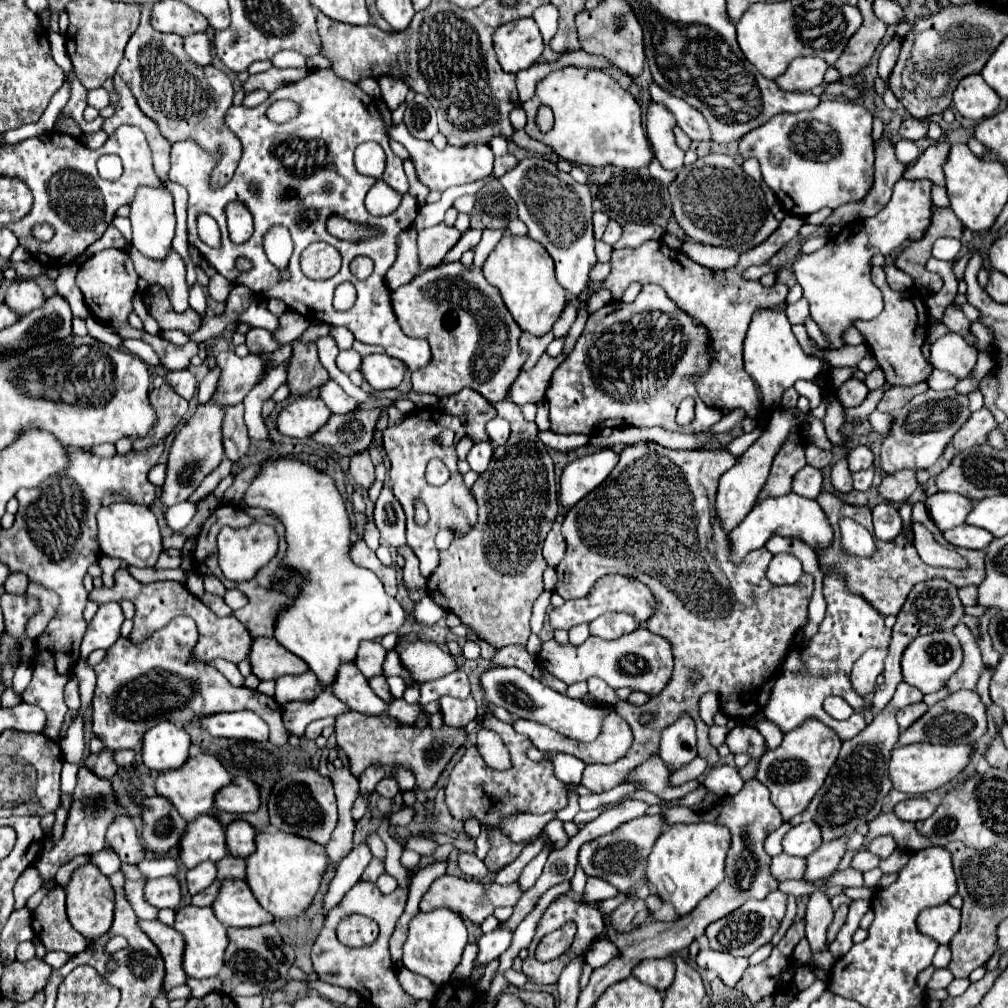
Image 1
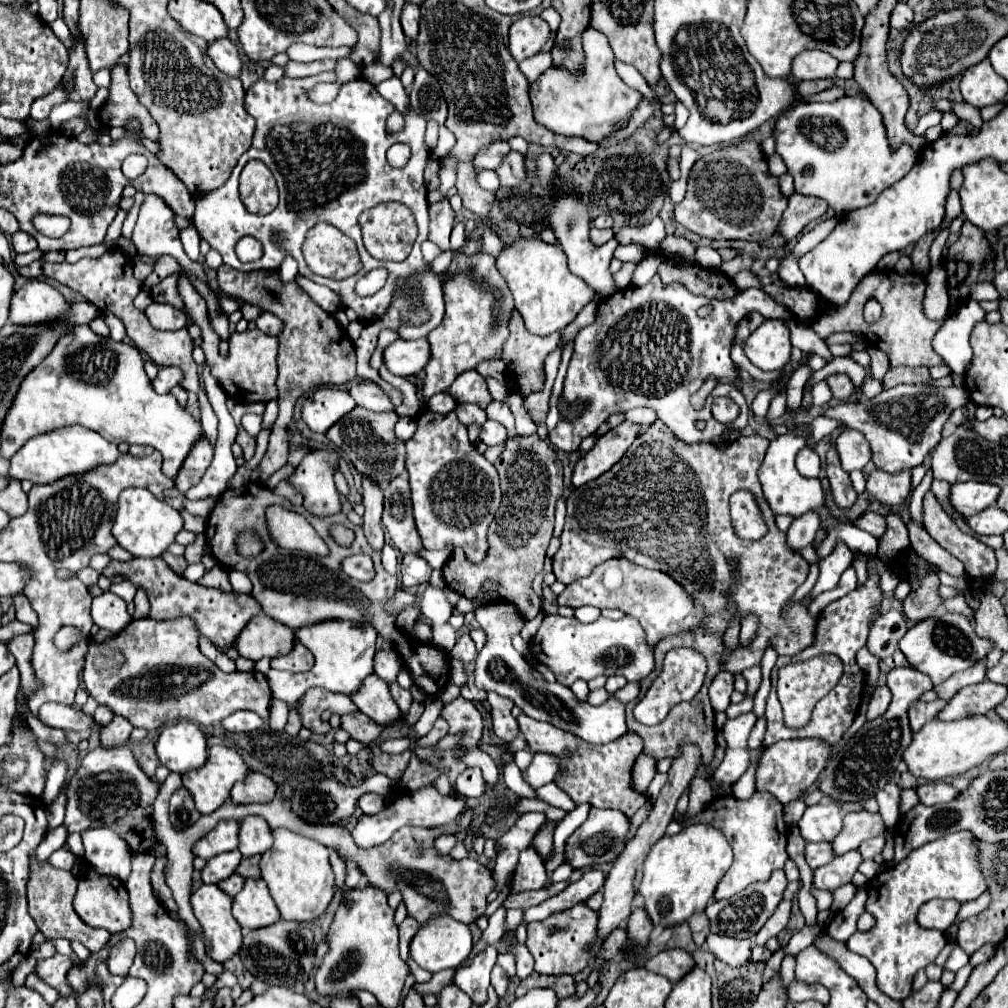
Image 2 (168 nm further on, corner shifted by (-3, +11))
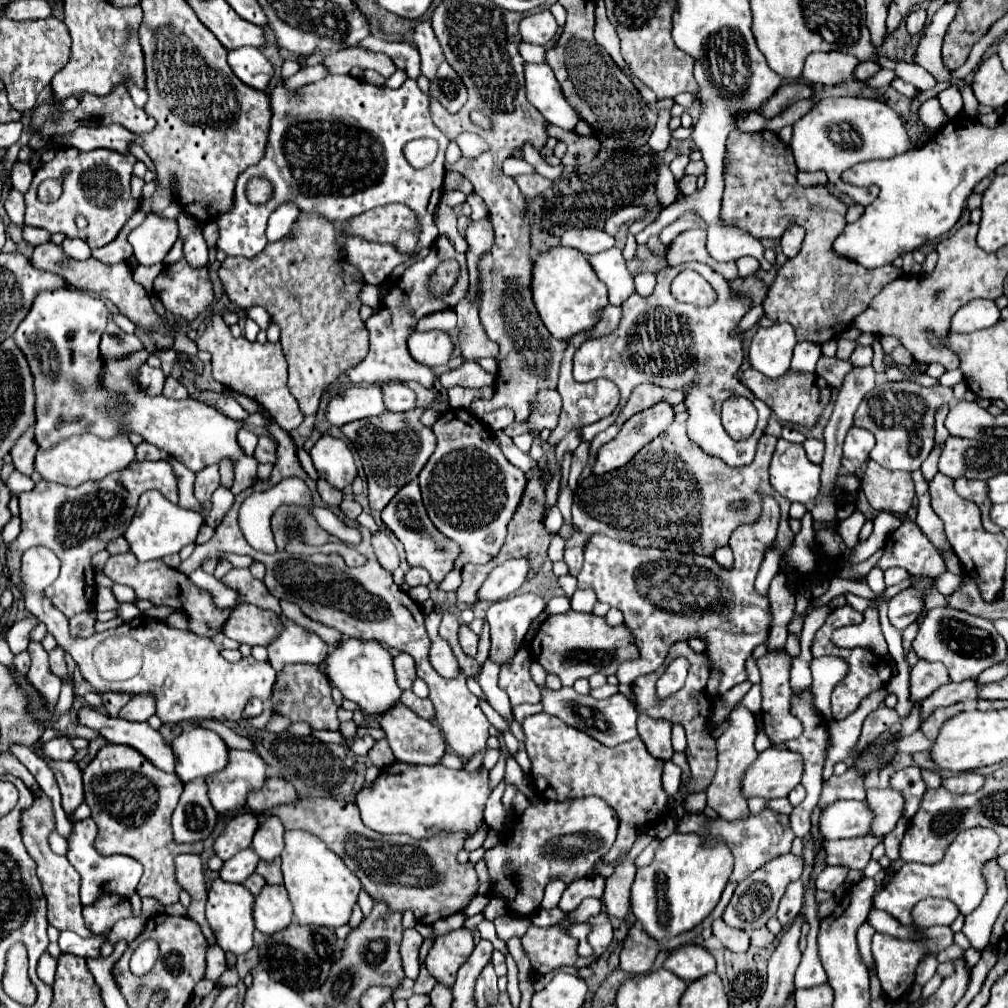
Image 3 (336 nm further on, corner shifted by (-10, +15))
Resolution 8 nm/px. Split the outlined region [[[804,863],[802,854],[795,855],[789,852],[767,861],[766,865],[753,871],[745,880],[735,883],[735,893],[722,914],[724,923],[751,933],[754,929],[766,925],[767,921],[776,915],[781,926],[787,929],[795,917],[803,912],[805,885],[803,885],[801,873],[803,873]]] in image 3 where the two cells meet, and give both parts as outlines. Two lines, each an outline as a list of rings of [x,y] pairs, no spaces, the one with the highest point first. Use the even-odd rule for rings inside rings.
[[[789,852],[785,855],[780,855],[780,857],[775,857],[771,861],[767,861],[766,865],[753,871],[745,880],[735,883],[735,893],[733,893],[728,903],[729,905],[725,907],[725,912],[722,914],[724,923],[748,933],[766,925],[767,921],[773,915],[776,915],[780,899],[785,894],[787,886],[801,878],[804,863],[802,854],[795,855]]]
[[[797,879],[787,886],[785,894],[780,899],[776,918],[784,929],[787,929],[795,917],[803,912],[804,889],[803,879]]]

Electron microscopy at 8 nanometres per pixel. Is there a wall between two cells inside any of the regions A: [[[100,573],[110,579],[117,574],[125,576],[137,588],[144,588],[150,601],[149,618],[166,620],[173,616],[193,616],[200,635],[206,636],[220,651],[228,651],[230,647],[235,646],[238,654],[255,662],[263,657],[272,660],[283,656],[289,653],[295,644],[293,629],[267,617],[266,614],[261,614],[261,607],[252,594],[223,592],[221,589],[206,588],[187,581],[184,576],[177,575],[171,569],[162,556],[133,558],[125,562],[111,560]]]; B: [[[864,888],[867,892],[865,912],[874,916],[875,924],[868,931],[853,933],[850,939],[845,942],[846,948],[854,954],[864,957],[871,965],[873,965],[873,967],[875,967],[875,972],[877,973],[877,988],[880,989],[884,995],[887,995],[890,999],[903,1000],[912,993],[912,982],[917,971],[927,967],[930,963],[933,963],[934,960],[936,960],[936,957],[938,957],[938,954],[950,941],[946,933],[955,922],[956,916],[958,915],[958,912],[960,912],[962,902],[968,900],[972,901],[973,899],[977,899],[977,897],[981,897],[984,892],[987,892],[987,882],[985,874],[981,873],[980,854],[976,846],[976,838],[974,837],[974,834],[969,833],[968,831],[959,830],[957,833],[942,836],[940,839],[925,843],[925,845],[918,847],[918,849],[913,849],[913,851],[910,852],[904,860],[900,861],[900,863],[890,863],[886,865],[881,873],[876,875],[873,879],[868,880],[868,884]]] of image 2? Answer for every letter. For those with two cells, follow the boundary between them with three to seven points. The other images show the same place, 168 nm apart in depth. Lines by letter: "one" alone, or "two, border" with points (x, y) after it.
A: two, border (260, 614), (258, 613), (241, 630), (234, 641), (235, 645)
B: two, border (960, 904), (955, 899), (934, 897), (917, 910), (919, 924), (945, 933)

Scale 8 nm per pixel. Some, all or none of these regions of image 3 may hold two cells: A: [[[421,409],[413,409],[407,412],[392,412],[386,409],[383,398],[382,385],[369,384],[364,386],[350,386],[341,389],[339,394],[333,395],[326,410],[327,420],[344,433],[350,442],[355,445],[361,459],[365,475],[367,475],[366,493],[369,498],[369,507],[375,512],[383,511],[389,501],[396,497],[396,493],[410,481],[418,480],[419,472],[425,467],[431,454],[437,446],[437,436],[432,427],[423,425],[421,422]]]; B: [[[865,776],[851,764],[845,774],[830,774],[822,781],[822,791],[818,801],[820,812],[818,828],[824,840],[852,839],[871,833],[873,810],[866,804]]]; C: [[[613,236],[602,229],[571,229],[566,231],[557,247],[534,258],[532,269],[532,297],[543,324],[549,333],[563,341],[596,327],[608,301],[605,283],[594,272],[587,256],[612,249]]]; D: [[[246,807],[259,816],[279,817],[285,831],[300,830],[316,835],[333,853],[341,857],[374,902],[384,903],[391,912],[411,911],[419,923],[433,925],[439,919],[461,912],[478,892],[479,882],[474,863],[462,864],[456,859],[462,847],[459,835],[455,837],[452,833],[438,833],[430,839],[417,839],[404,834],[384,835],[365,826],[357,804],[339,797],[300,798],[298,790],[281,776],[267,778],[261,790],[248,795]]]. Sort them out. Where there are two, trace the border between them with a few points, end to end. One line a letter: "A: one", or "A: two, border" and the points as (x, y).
A: two, border (388, 410), (377, 416), (352, 420), (339, 427)
B: two, border (865, 801), (840, 799), (819, 811)
C: two, border (560, 244), (577, 248), (586, 256)
D: two, border (299, 798), (297, 797), (287, 804), (273, 806), (265, 814)

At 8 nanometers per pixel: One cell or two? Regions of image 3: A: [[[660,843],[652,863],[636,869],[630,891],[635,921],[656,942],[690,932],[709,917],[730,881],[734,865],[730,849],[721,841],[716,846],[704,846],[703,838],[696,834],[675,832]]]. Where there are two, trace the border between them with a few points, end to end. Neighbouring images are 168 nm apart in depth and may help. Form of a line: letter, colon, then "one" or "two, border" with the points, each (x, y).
A: one

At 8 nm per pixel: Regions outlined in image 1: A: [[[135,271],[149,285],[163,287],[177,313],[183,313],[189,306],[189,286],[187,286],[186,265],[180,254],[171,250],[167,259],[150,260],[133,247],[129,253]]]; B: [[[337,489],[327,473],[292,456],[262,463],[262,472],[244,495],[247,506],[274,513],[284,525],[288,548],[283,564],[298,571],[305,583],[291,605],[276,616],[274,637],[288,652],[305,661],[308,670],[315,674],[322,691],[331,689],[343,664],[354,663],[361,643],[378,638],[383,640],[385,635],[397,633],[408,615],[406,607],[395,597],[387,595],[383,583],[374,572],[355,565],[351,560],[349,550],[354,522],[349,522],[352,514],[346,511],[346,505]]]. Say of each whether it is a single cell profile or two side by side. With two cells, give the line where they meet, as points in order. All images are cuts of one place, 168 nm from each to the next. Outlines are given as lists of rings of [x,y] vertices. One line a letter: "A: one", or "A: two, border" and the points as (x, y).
A: one
B: one

